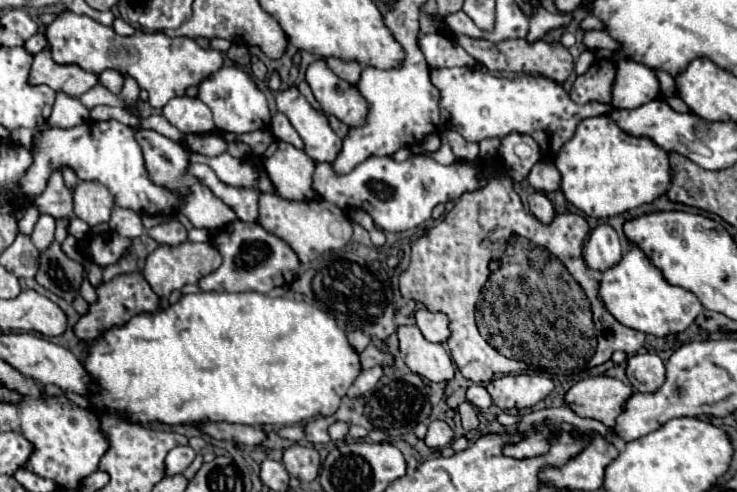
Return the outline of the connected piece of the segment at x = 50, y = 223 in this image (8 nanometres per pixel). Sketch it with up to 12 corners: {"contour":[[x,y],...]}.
{"contour":[[40,215],[32,243],[46,251],[54,241],[56,219]]}

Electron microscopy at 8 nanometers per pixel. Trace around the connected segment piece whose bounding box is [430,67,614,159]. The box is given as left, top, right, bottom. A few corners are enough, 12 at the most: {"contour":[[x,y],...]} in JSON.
{"contour":[[436,69],[440,123],[474,143],[534,137],[554,159],[608,103],[542,75]]}

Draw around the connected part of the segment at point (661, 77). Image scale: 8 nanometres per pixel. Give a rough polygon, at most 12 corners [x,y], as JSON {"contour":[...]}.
{"contour":[[656,71],[660,89],[666,97],[676,91],[674,77]]}

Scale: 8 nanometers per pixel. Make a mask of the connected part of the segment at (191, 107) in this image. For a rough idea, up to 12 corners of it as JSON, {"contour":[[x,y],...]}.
{"contour":[[174,97],[164,117],[182,133],[214,131],[200,99]]}

